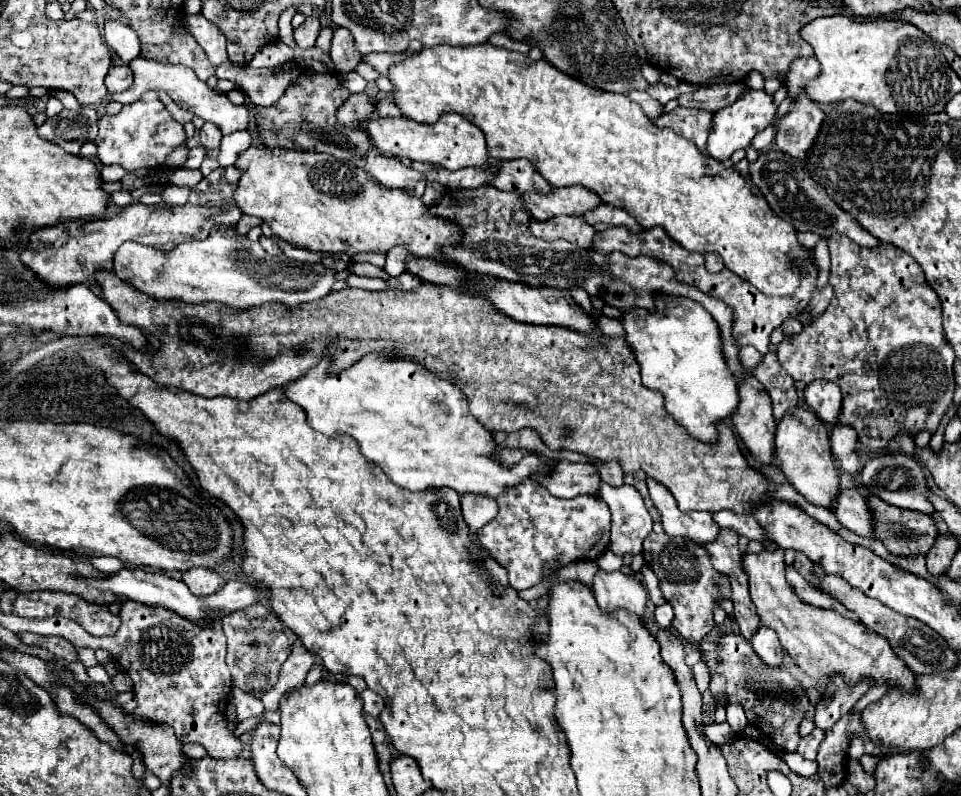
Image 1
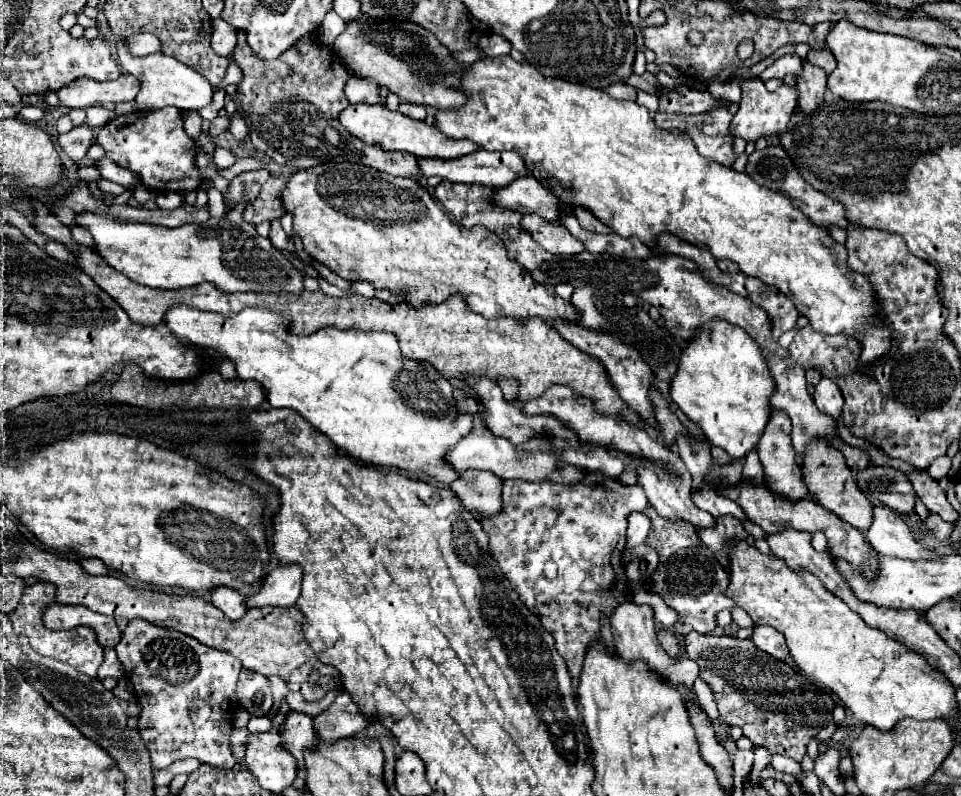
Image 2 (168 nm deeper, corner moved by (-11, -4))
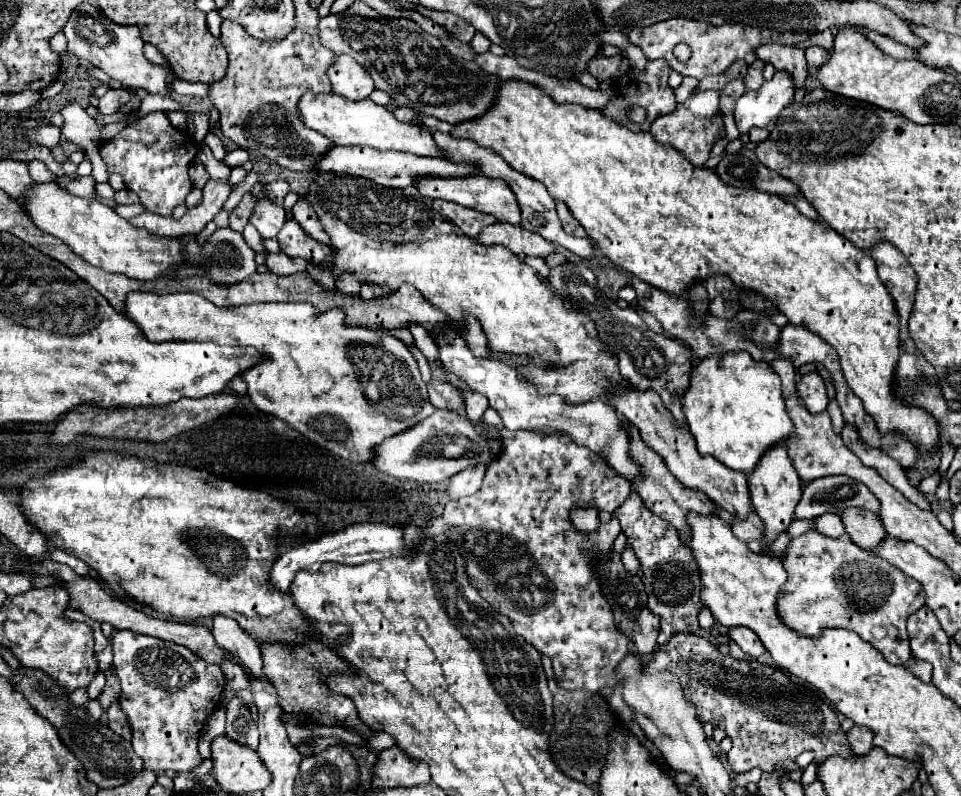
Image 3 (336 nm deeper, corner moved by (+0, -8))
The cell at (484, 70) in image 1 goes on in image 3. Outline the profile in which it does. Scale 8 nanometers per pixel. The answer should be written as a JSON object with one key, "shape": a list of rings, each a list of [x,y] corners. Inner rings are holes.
{"shape":[[[501,80],[501,88],[487,112],[455,124],[451,136],[469,138],[479,146],[489,148],[513,170],[541,182],[555,200],[567,204],[587,236],[597,242],[599,250],[639,280],[663,292],[681,296],[693,282],[705,280],[715,272],[725,272],[735,286],[761,292],[773,300],[791,324],[809,328],[837,350],[841,372],[849,388],[863,400],[863,406],[867,414],[875,418],[879,432],[903,432],[923,450],[923,454],[927,454],[927,458],[907,470],[909,482],[917,486],[921,478],[931,476],[919,474],[919,468],[935,468],[937,472],[937,422],[925,410],[899,404],[891,392],[893,368],[897,366],[899,356],[899,316],[891,294],[877,276],[875,262],[865,250],[849,244],[849,240],[833,232],[833,228],[809,220],[781,196],[733,188],[713,170],[689,164],[677,148],[657,142],[647,130],[631,132],[627,126],[595,108],[557,104],[543,88],[525,80]]]}

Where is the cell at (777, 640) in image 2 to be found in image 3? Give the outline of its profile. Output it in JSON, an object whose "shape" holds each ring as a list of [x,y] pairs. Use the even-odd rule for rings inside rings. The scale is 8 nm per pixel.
{"shape":[[[731,628],[729,630],[729,636],[739,644],[739,648],[751,656],[751,658],[759,658],[761,654],[765,654],[765,646],[761,644],[759,636],[749,630],[749,628]]]}

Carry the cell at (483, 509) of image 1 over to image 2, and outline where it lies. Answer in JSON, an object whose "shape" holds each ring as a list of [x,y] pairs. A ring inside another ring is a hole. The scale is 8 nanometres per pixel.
{"shape":[[[466,470],[460,480],[450,484],[450,488],[462,506],[478,516],[494,516],[502,508],[502,480],[492,472]]]}

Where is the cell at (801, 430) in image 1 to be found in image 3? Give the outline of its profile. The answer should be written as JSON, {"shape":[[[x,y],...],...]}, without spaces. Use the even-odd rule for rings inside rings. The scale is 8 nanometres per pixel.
{"shape":[[[843,510],[839,516],[845,532],[859,548],[871,552],[885,538],[885,528],[879,514],[873,514],[869,510]]]}

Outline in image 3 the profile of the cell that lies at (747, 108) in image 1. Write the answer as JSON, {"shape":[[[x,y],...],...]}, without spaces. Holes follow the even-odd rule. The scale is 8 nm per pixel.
{"shape":[[[775,72],[771,82],[765,82],[757,92],[745,92],[735,104],[735,124],[741,134],[753,126],[765,128],[791,102],[795,94],[793,82],[785,72]]]}

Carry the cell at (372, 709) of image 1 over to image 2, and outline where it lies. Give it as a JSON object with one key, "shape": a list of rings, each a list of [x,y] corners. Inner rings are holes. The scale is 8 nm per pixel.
{"shape":[[[348,692],[336,696],[336,700],[318,716],[314,716],[314,728],[320,740],[332,744],[342,738],[350,738],[356,732],[364,730],[372,718],[366,718],[360,708],[352,702]]]}

